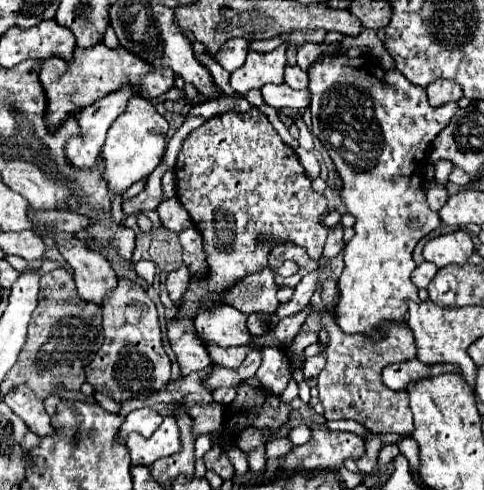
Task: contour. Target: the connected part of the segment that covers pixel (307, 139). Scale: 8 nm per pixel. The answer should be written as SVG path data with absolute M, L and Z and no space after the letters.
M299 112L294 117L294 122L299 128L299 146L305 150L311 151L314 148L313 138L314 136L309 131L307 125L302 120L302 116Z

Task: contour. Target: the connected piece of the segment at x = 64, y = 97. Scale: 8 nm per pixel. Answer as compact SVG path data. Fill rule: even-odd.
M97 42L95 46L91 46L87 50L75 48L73 60L67 64L67 70L57 80L53 80L51 70L49 72L43 70L39 78L41 78L41 84L47 94L47 126L51 128L51 132L63 122L63 118L67 118L67 114L83 110L85 106L93 104L95 100L115 92L123 84L137 86L141 90L143 98L147 98L147 100L163 96L175 84L175 74L171 68L155 72L155 68L149 62L141 60L135 54L129 54L129 50L125 50L123 46L109 48L103 42Z

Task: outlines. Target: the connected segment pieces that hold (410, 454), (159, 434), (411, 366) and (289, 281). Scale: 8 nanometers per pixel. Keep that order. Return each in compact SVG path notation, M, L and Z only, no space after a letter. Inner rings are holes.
M403 436L403 440L399 440L397 446L407 456L411 470L417 470L417 466L419 466L419 448L417 448L417 442L411 436Z
M173 414L163 418L161 426L153 432L153 436L143 438L141 434L129 434L129 438L127 438L127 448L131 452L133 466L139 466L139 464L149 466L163 456L177 454L179 446L181 446L179 426L177 426Z
M413 358L411 362L397 362L395 366L387 366L387 370L383 370L381 378L383 378L383 384L387 384L391 390L403 390L413 380L437 376L437 374L445 374L445 372L461 372L461 370L451 364L427 366L427 364L421 364L417 358Z
M283 242L283 244L275 246L275 248L271 250L271 254L269 254L269 268L271 268L271 270L277 270L285 260L295 262L295 264L299 266L299 272L293 274L293 276L289 276L289 278L277 274L277 276L275 276L275 284L285 284L285 286L295 288L305 274L309 274L309 272L313 272L313 270L319 268L319 262L313 262L313 260L307 256L307 252L305 252L301 246L297 246L295 242Z

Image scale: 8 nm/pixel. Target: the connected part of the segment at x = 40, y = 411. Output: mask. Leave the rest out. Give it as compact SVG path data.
M19 386L15 390L11 390L3 400L5 404L29 426L31 432L35 432L37 436L49 436L53 426L51 426L51 416L45 412L45 406L41 400L31 400L33 392L29 392L27 388Z

